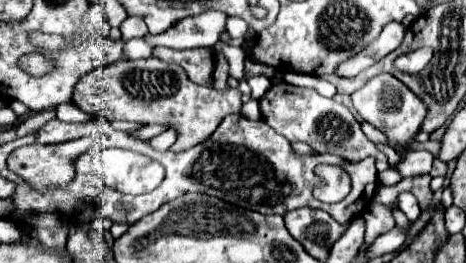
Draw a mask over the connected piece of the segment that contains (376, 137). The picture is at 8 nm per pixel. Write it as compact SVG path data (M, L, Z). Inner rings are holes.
M362 123L362 131L368 135L368 139L372 141L372 143L380 143L380 145L392 145L390 141L388 141L388 137L384 135L384 133L380 133L374 125L370 125L370 123Z

